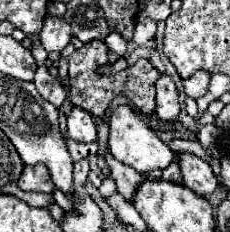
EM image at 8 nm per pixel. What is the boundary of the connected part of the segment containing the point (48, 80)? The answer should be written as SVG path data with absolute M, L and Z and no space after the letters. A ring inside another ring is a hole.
M37 62L37 74L35 74L35 86L37 86L37 90L39 90L39 94L45 98L45 100L49 100L51 104L55 104L57 108L61 108L61 104L63 104L63 100L65 100L65 90L63 90L63 86L57 82L57 78L53 78L51 74L49 74L49 70L47 70L47 66L45 66L45 62Z

